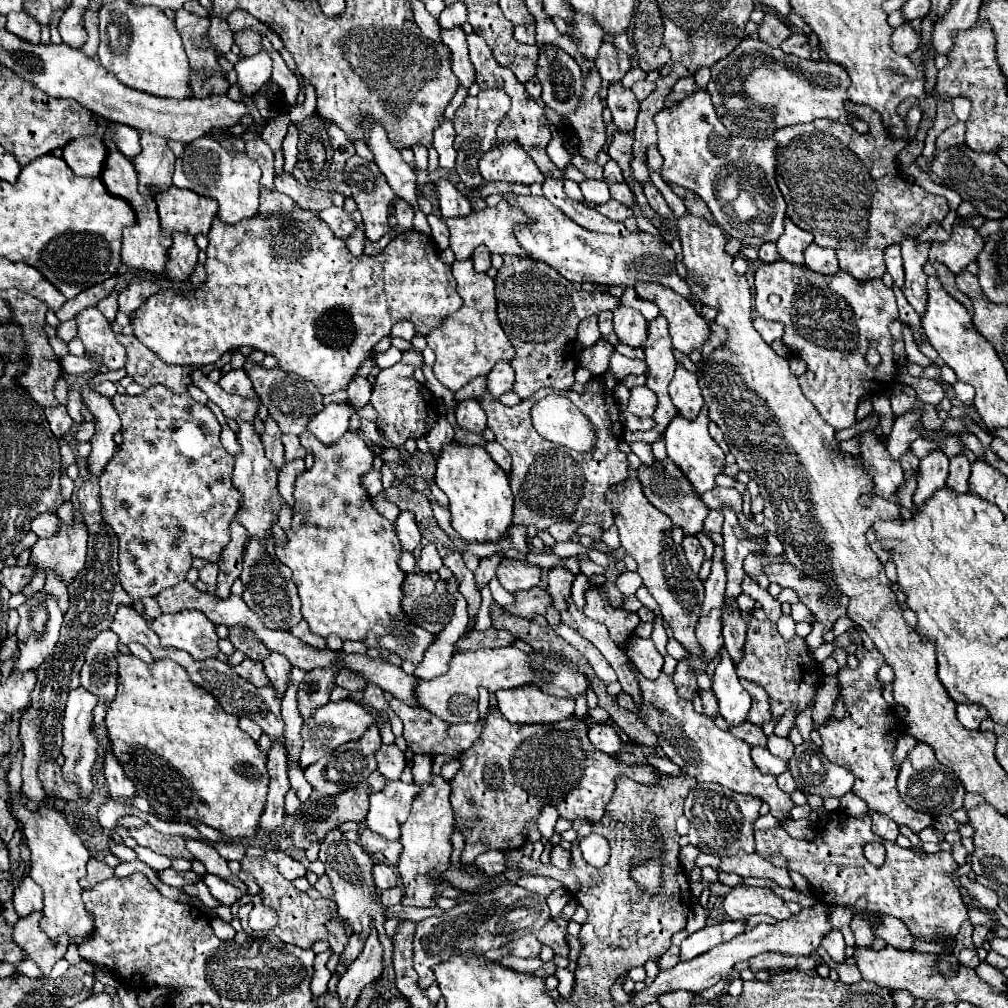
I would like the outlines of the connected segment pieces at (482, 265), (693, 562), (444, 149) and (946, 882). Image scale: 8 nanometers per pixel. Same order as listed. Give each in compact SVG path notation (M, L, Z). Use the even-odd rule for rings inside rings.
M486 245L476 247L476 251L472 255L472 261L474 261L476 271L488 271L488 267L490 267L490 251L488 251L488 247Z
M686 535L684 541L682 541L682 549L684 549L684 553L686 553L686 559L688 559L692 571L698 573L700 567L702 567L702 561L704 561L704 549L702 549L698 537L688 537L688 535Z
M444 121L436 133L434 133L434 149L438 151L440 155L440 167L444 169L452 169L454 167L454 161L456 161L456 149L454 149L454 127L450 121Z
M832 811L828 813L826 821L816 823L816 837L812 841L788 835L782 825L756 831L756 853L762 857L770 853L786 855L788 869L798 871L808 879L810 887L814 889L816 901L822 901L826 905L852 907L860 897L864 897L868 901L868 907L860 913L854 913L850 923L856 945L870 947L874 943L872 929L868 929L868 921L864 921L864 913L868 913L868 909L880 909L880 913L898 917L910 929L912 937L920 941L956 937L960 925L968 919L968 909L952 877L960 869L960 865L952 857L952 851L916 853L914 849L902 849L900 845L874 835L870 815L850 817L842 811ZM868 841L878 841L886 847L888 855L884 865L874 867L866 861L864 845Z

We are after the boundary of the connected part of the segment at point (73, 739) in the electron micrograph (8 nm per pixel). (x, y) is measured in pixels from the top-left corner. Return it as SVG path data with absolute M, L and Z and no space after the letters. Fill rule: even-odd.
M80 685L80 687L76 687L76 691L72 691L68 695L66 715L64 715L64 747L62 747L62 753L66 757L66 763L62 765L62 773L66 779L78 783L82 797L86 797L92 789L92 767L96 761L96 747L98 747L96 735L92 733L92 711L94 711L96 703L98 703L98 697Z

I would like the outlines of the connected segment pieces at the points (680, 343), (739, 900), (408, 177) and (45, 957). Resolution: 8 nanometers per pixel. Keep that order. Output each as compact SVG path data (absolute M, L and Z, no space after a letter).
M638 283L634 289L640 297L658 305L660 315L664 315L668 321L672 345L678 351L682 353L702 351L712 331L708 321L702 315L698 315L698 311L688 299L656 283Z
M744 883L732 887L732 891L724 897L724 909L730 919L746 919L758 913L772 915L774 919L788 919L792 915L784 901L770 889L750 887Z
M364 117L362 125L370 125L370 135L366 139L368 149L374 155L374 161L378 169L386 175L388 185L396 189L396 195L412 201L412 207L418 211L418 199L416 199L416 175L408 163L402 161L400 151L388 141L384 125L378 121L372 121L370 117Z
M42 911L30 913L30 917L24 917L14 927L14 943L22 947L24 955L32 959L48 977L54 963L60 961L68 949L68 937L60 937L60 941L52 941L42 929L40 929L40 917Z

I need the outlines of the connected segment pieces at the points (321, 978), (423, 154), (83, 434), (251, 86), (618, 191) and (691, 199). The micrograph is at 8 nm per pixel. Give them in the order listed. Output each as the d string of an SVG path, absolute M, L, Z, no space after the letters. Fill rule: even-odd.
M324 951L324 953L318 953L316 955L316 961L314 961L314 975L312 975L312 995L316 997L316 1001L328 993L328 981L332 977L332 973L326 969L326 961L328 957L332 955L332 951Z
M423 145L412 147L414 152L415 165L418 170L426 170L428 167L428 149Z
M84 421L84 423L78 427L78 431L74 433L74 439L76 439L76 441L90 441L90 439L94 437L94 433L96 433L96 425L94 425L92 421Z
M266 49L252 57L244 57L236 63L236 73L238 73L238 85L242 93L252 95L256 93L272 75L272 57Z
M606 181L606 183L610 187L610 197L612 199L618 199L618 201L622 201L626 205L632 205L634 203L634 199L630 195L630 187L626 183L610 183L610 181Z
M670 183L670 187L672 187L672 191L686 203L686 209L688 209L690 213L696 213L698 217L712 219L710 209L706 207L706 203L704 203L694 191L688 191L688 189L684 189L684 187L680 187L680 185L674 185L674 183Z

